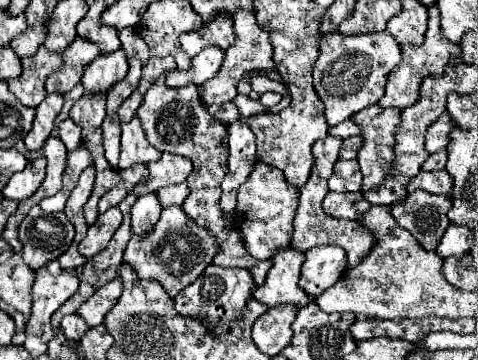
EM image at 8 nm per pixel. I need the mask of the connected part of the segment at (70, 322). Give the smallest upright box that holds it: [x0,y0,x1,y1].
[61,313,89,341]

